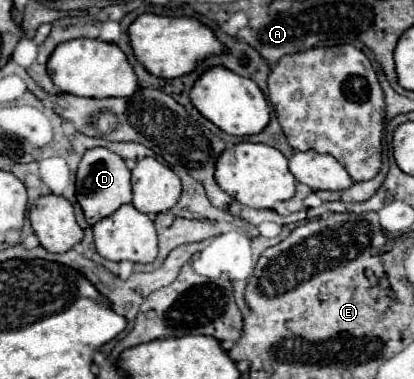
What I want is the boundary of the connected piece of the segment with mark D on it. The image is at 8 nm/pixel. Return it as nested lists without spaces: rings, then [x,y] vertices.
[[[105,147],[89,149],[77,169],[77,201],[81,203],[89,225],[109,217],[121,205],[131,203],[131,171],[127,169],[125,161]]]

